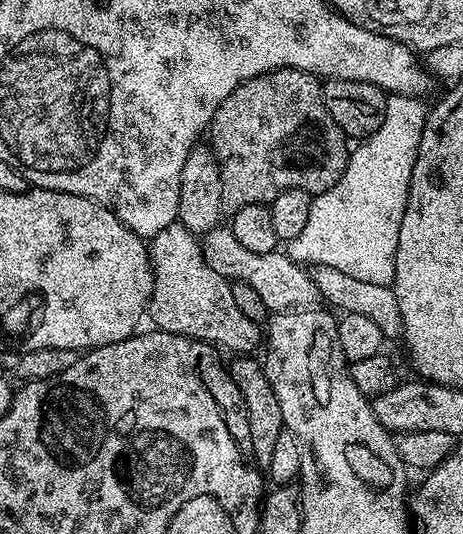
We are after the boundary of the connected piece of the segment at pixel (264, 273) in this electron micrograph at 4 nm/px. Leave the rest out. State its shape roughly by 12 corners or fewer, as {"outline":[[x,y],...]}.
{"outline":[[225,225],[201,243],[207,265],[251,285],[269,313],[312,308],[312,274],[278,249],[251,253]]}

